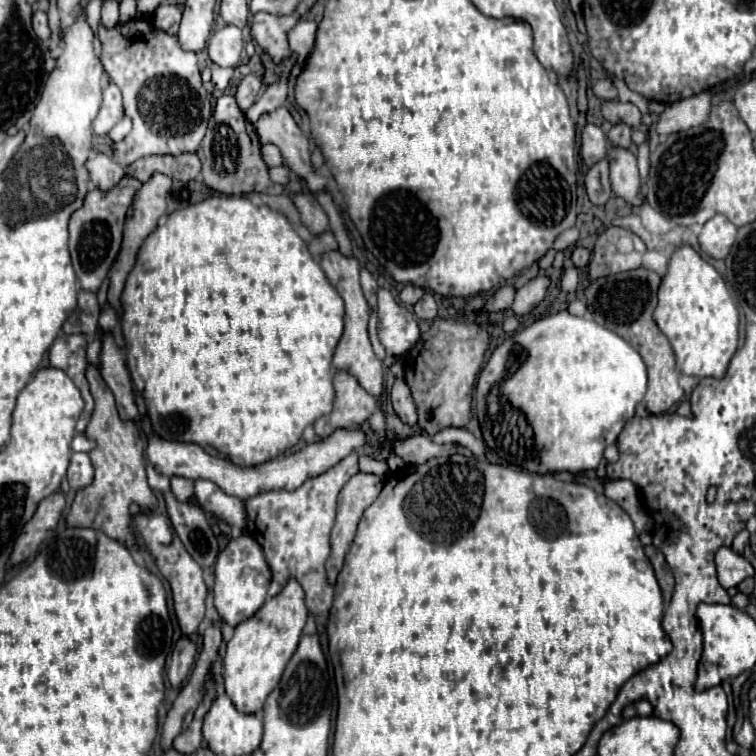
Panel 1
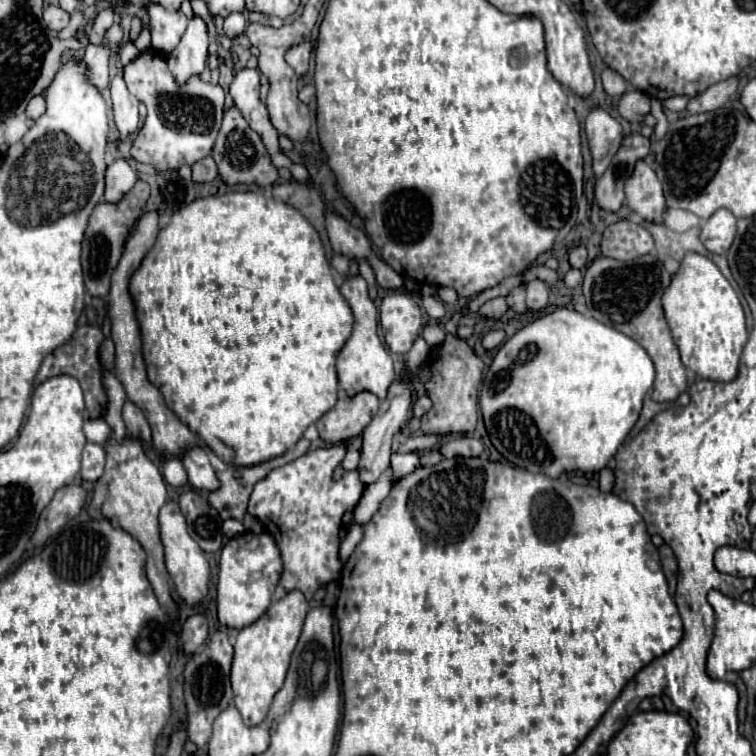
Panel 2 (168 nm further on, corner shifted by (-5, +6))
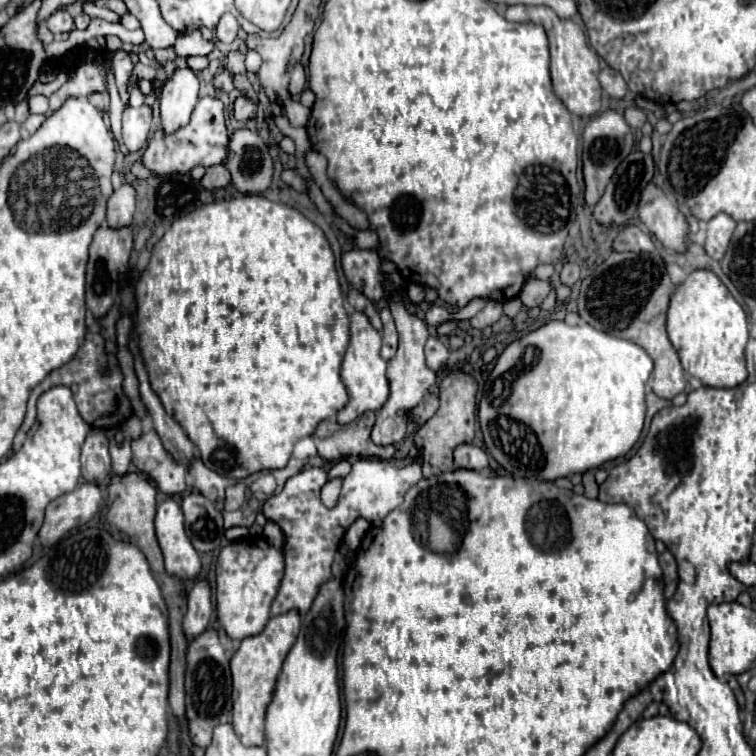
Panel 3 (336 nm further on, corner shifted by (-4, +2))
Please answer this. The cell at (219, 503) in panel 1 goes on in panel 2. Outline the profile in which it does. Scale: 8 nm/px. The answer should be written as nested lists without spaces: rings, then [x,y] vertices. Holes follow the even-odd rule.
[[[191,447],[183,451],[181,463],[189,475],[189,483],[195,489],[203,489],[203,491],[213,491],[217,489],[217,477],[215,477],[215,469],[209,463],[207,457],[207,449],[203,447]]]

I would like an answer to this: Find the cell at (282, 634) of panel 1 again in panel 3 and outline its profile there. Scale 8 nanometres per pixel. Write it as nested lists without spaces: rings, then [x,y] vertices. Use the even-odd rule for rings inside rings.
[[[288,611],[284,615],[270,617],[264,631],[252,637],[242,639],[238,651],[234,653],[230,661],[232,671],[232,725],[236,735],[244,745],[264,745],[264,715],[272,701],[274,687],[282,669],[282,663],[290,651],[290,647],[296,641],[296,635],[300,631],[300,613]]]

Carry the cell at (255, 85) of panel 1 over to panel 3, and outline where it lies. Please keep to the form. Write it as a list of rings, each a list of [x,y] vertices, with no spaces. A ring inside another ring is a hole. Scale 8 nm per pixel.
[[[238,95],[234,101],[234,117],[238,121],[248,121],[248,119],[256,119],[256,103],[246,97],[246,95]]]

